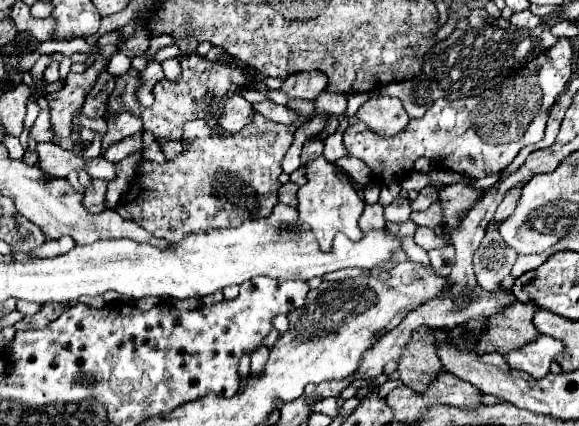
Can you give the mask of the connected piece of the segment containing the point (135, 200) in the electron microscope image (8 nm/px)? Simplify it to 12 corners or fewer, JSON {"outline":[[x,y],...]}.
{"outline":[[322,92],[294,124],[184,124],[116,212],[176,242],[266,218],[294,132],[346,112]]}

